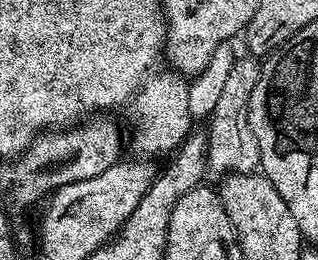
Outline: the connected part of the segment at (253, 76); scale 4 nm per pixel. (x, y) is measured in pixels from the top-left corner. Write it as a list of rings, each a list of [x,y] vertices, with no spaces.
[[[242,55],[231,66],[231,78],[223,86],[219,97],[219,103],[215,105],[210,120],[208,121],[207,135],[209,146],[207,158],[209,159],[208,171],[221,172],[220,174],[247,174],[257,172],[261,167],[259,158],[259,142],[255,142],[255,134],[251,130],[249,121],[249,103],[251,102],[251,90],[255,90],[255,82],[261,77],[260,59],[252,55]]]

